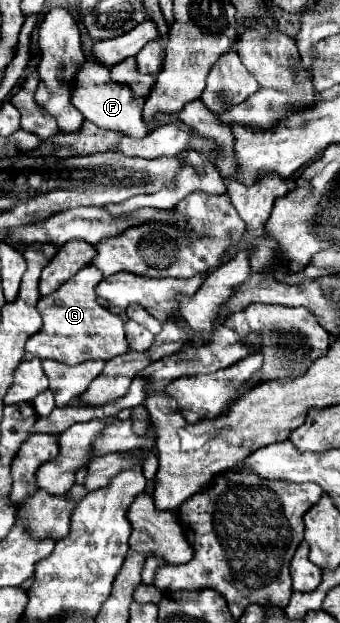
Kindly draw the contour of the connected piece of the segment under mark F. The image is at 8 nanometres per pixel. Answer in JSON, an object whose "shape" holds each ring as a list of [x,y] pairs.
{"shape":[[[87,61],[81,67],[81,71],[77,73],[77,83],[73,87],[73,103],[81,109],[85,119],[93,121],[97,127],[109,129],[109,131],[119,131],[119,133],[135,137],[135,139],[145,137],[147,133],[151,133],[153,129],[157,129],[159,125],[165,125],[165,123],[175,123],[185,131],[193,131],[191,127],[185,127],[185,123],[181,123],[175,115],[157,115],[157,117],[153,117],[151,123],[145,123],[143,121],[145,99],[141,99],[141,97],[137,99],[137,97],[133,97],[133,93],[127,87],[115,85],[109,77],[109,69],[105,69],[101,63],[95,63],[95,61]]]}

